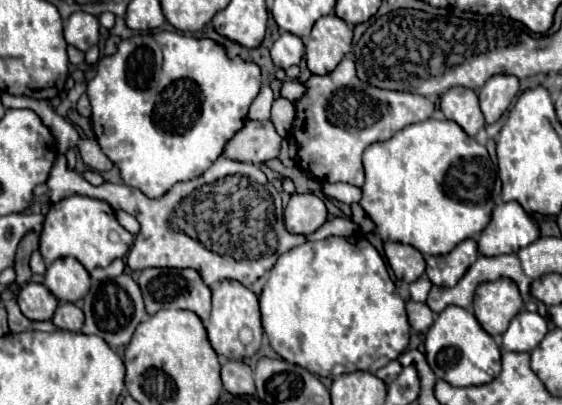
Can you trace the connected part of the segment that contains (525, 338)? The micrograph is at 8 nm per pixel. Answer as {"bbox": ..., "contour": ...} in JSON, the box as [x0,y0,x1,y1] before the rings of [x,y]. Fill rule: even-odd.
{"bbox":[502,310,546,352],"contour":[[[522,310],[504,332],[502,348],[512,352],[532,352],[542,342],[546,332],[546,320],[538,312]]]}

